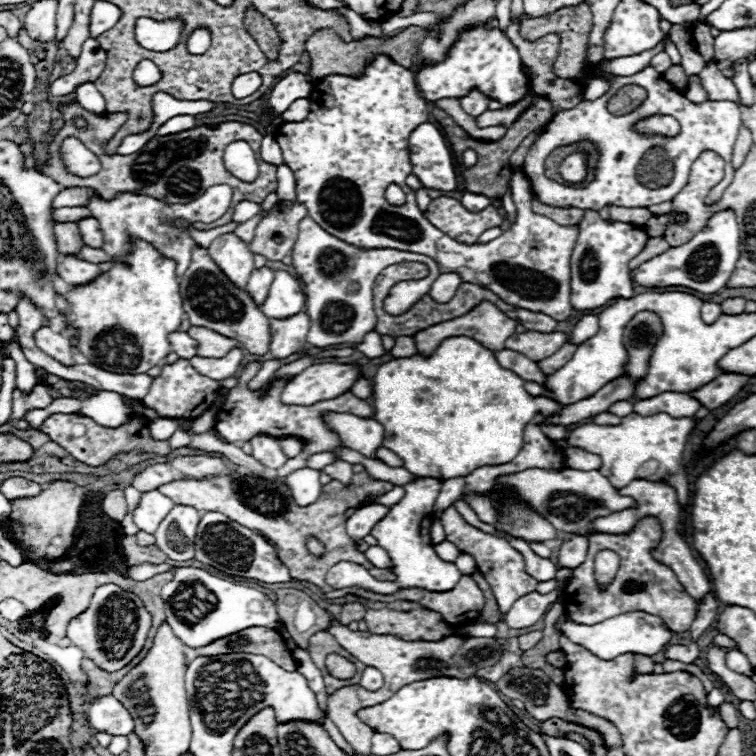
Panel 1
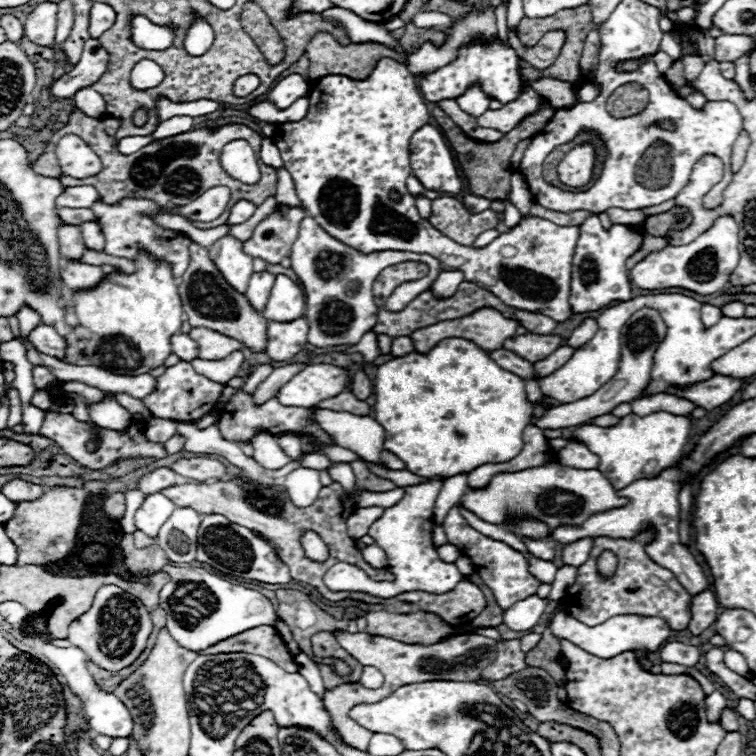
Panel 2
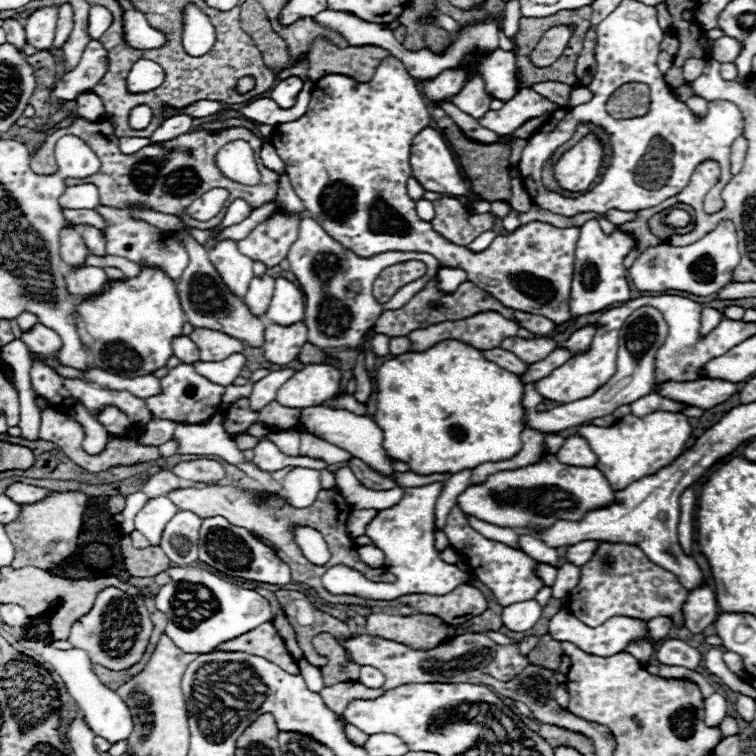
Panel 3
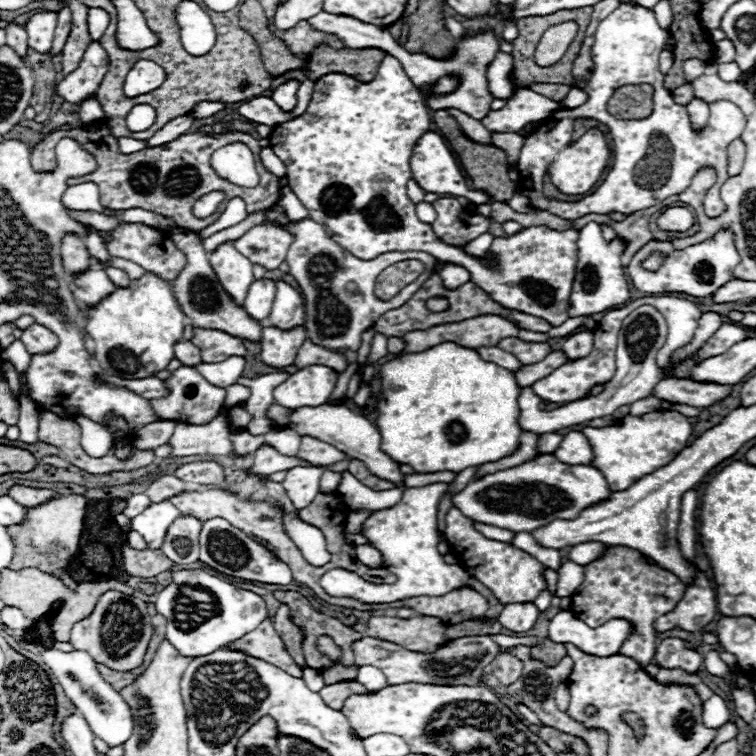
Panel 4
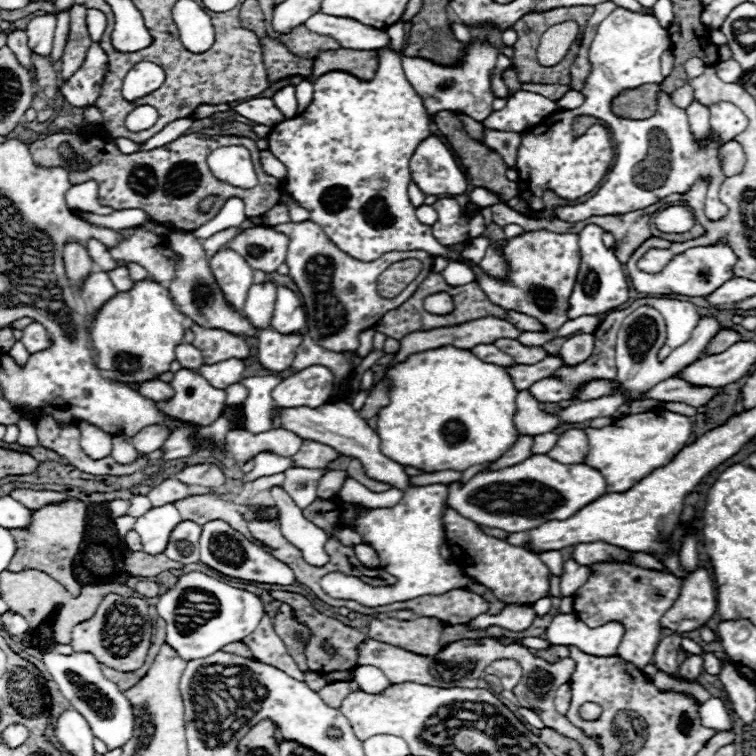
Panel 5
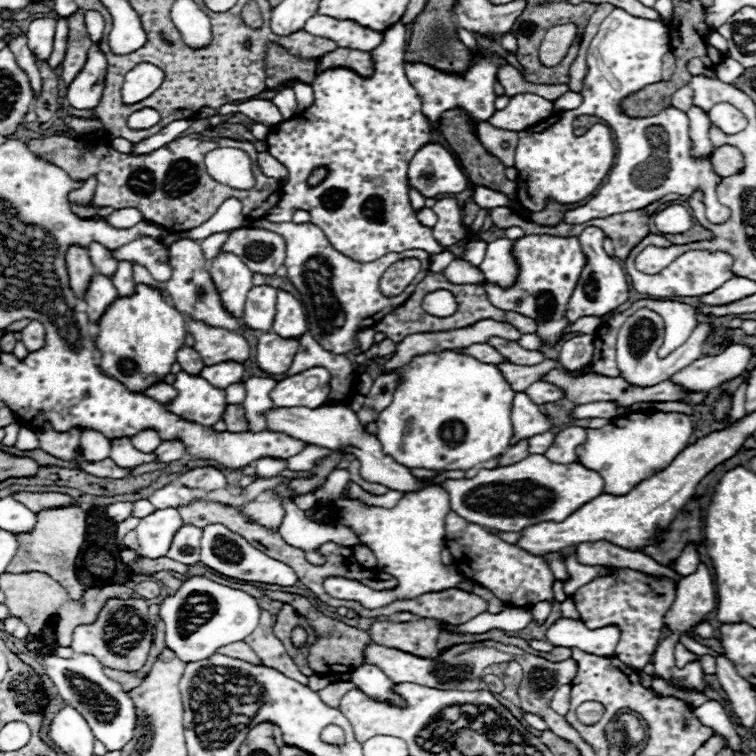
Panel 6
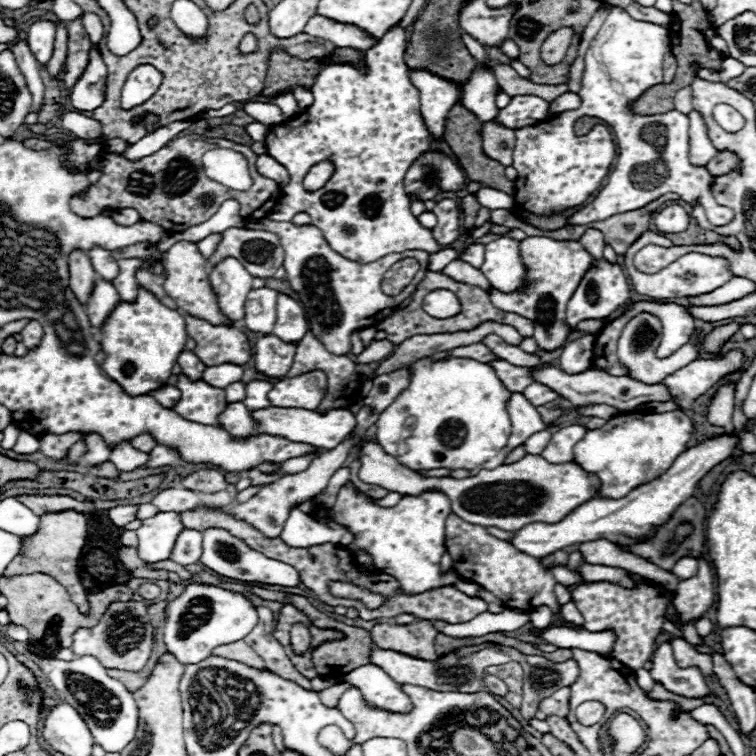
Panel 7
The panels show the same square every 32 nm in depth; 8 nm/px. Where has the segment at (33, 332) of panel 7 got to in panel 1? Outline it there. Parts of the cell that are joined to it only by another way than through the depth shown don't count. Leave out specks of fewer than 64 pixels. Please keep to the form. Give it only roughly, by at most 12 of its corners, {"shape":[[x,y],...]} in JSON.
{"shape":[[42,326],[36,344],[60,364],[76,366],[68,336]]}

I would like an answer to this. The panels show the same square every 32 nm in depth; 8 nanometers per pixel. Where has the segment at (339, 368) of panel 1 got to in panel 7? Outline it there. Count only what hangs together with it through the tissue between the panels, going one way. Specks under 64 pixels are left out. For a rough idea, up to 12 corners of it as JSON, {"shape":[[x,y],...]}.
{"shape":[[326,374],[282,378],[268,392],[278,408],[316,410]]}

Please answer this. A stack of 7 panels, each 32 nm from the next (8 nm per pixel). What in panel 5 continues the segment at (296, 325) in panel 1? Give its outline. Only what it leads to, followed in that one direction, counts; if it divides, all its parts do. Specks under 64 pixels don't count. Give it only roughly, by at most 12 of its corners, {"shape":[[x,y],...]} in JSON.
{"shape":[[264,328],[258,360],[272,372],[292,366],[302,332]]}

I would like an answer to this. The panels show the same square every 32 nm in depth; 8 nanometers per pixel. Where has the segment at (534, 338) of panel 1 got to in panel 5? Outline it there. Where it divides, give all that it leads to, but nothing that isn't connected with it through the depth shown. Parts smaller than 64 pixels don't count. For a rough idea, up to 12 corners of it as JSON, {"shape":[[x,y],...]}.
{"shape":[[518,340],[494,342],[516,364],[536,364],[548,356],[542,346],[524,346]]}

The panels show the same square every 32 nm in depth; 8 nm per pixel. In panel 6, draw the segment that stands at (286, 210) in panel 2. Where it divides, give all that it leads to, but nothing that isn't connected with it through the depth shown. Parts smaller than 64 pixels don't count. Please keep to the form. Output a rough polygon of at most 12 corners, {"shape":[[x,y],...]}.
{"shape":[[238,228],[222,246],[252,272],[274,274],[286,242],[264,228]]}

